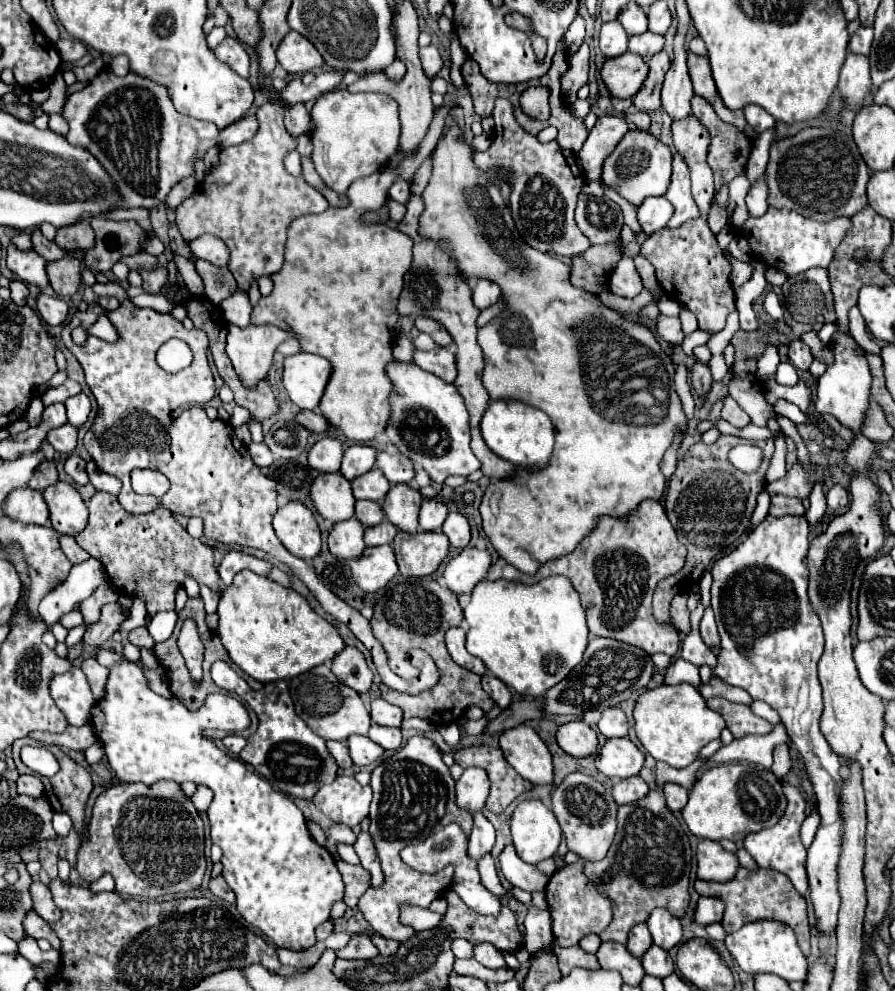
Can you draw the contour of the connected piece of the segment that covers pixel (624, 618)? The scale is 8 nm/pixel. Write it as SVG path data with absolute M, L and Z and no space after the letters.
M643 500L625 518L601 516L591 534L587 534L571 554L545 562L535 576L525 576L499 558L489 568L487 578L537 584L549 576L565 576L581 598L591 634L637 646L647 654L663 652L675 656L679 650L679 632L675 626L665 626L655 620L651 600L657 582L679 572L685 564L685 556L687 548L677 540L677 532L665 508L657 500Z

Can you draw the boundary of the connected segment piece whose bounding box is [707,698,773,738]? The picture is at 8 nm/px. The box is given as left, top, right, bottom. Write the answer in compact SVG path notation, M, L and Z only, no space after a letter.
M711 698L707 700L707 706L725 718L727 728L735 738L741 738L747 734L767 734L773 730L773 726L763 718L755 716L749 706L733 704L723 698Z

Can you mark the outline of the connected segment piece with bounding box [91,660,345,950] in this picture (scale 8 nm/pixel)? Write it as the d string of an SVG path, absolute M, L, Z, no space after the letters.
M121 660L109 668L105 696L91 710L91 726L105 750L109 768L119 782L153 784L157 780L191 780L211 788L213 800L206 812L211 827L211 840L223 850L223 878L237 896L239 914L251 926L263 932L277 948L307 950L317 942L315 928L329 920L333 902L343 900L345 888L335 866L335 858L311 838L303 812L287 794L273 790L273 786L263 776L257 776L241 760L225 754L207 736L203 736L203 730L207 728L229 732L249 728L251 720L247 708L229 694L209 694L205 700L207 702L197 712L191 712L177 698L163 698L155 694L149 688L145 672L135 662Z

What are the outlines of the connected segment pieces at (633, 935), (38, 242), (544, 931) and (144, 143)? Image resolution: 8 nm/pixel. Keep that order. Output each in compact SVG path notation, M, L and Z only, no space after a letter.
M637 924L637 926L633 926L633 930L629 932L627 950L629 950L631 954L635 954L637 958L641 958L651 944L653 944L653 942L651 942L651 934L649 934L649 930L647 930L647 924Z
M35 228L35 230L33 230L31 238L33 238L35 252L37 252L37 254L41 254L43 258L47 258L49 262L51 262L51 260L61 260L61 258L65 258L65 250L61 250L55 242L47 240L47 238L41 234L41 230L39 230L39 228Z
M529 906L527 918L525 918L525 948L529 954L539 952L545 946L551 946L553 932L551 932L551 916L549 910L541 910L537 906Z
M101 70L87 88L73 92L65 100L63 116L69 122L69 142L75 146L85 146L113 176L121 192L121 208L155 208L157 202L165 202L169 190L189 174L193 174L193 162L199 154L215 146L219 130L211 122L201 122L183 116L175 110L167 90L157 82L143 78L135 72L127 76L117 76L113 70Z

